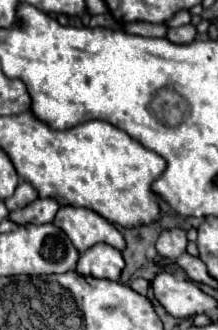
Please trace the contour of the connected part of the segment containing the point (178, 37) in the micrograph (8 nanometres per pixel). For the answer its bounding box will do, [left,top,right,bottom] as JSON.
[167,24,195,44]

